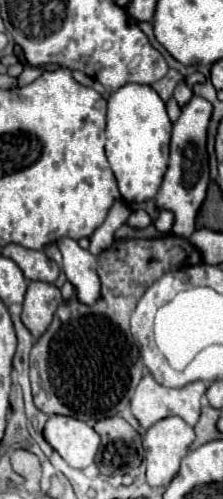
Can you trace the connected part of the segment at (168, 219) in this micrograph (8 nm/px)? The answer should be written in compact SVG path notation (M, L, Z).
M161 210L159 218L155 220L155 228L157 228L159 232L167 234L167 232L171 232L171 226L173 226L173 220L175 220L175 216L173 216L173 212L171 212L171 210Z

